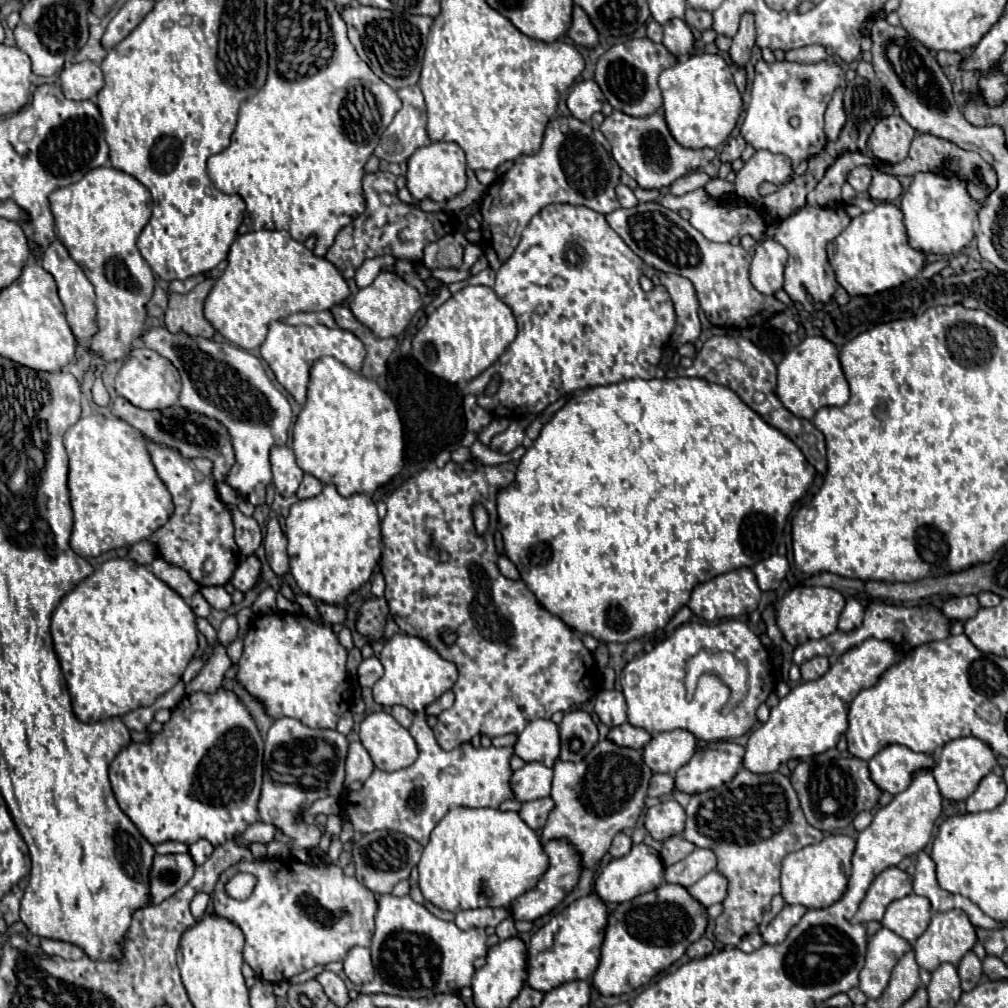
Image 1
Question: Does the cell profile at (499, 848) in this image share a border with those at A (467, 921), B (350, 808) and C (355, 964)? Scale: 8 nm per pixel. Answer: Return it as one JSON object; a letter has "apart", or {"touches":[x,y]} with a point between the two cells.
{"A":{"touches":[481,907]},"B":{"touches":[450,811]},"C":"apart"}

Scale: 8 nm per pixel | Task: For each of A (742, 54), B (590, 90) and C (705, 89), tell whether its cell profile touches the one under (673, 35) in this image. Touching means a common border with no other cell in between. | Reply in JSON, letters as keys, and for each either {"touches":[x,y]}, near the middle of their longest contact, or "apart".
{"A":"apart","B":"apart","C":{"touches":[685,56]}}

